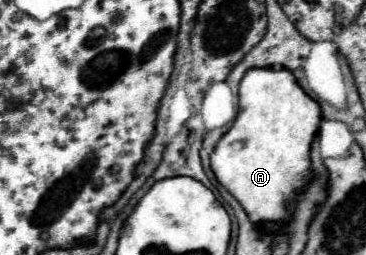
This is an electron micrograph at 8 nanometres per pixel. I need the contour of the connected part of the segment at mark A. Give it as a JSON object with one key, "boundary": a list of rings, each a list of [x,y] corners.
{"boundary":[[[249,69],[239,85],[239,113],[231,129],[217,141],[211,153],[211,169],[217,181],[241,203],[255,225],[289,225],[295,213],[295,199],[313,179],[311,143],[321,123],[321,107],[313,101],[287,69]]]}

